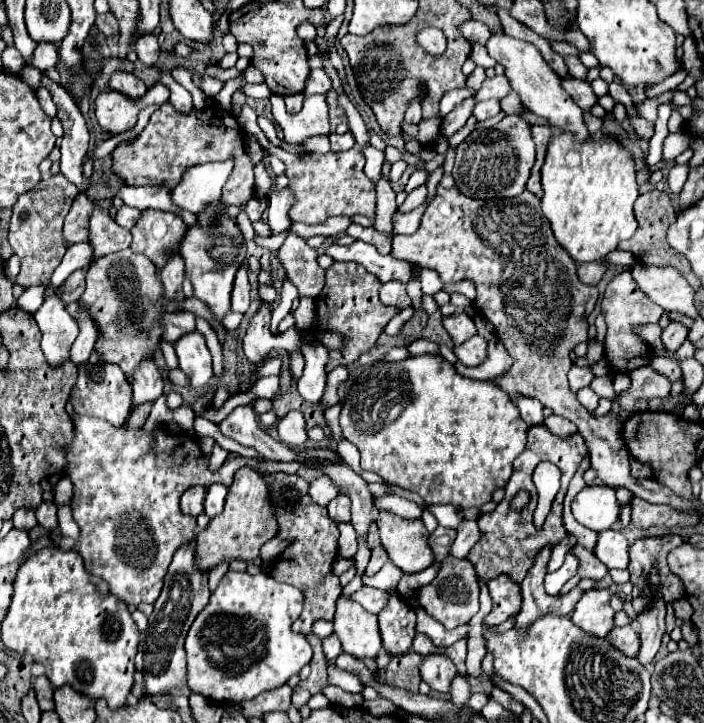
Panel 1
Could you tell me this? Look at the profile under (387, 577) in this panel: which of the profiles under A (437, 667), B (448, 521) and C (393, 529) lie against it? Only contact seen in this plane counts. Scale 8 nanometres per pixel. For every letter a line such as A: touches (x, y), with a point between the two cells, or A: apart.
A: apart
B: apart
C: touches (397, 566)

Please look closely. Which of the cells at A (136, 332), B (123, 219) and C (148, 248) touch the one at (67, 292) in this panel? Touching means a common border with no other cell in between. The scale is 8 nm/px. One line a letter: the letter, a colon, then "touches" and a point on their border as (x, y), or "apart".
A: touches (85, 284)
B: apart
C: apart

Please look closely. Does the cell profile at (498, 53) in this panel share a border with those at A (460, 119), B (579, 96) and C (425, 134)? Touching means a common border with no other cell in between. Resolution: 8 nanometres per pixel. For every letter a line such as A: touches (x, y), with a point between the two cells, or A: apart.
A: apart
B: touches (570, 96)
C: apart

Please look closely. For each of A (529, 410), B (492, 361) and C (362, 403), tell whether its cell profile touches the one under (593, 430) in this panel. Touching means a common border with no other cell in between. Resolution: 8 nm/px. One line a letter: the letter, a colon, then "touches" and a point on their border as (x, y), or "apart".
A: touches (531, 399)
B: touches (507, 355)
C: touches (502, 389)

